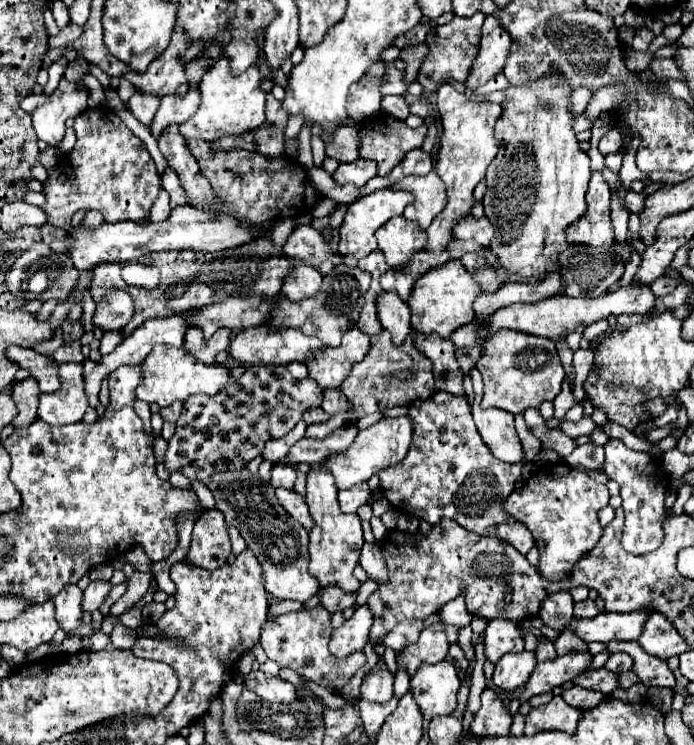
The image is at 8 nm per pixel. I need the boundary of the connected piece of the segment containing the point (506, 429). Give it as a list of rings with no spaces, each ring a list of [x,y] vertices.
[[[478,370],[470,372],[472,384],[474,384],[474,392],[476,392],[476,400],[472,406],[472,416],[476,422],[476,428],[484,440],[484,444],[490,448],[490,452],[494,454],[494,458],[498,458],[500,462],[506,464],[518,464],[524,460],[524,450],[520,444],[520,438],[516,434],[514,428],[514,416],[498,410],[498,408],[490,408],[490,410],[482,410],[480,408],[480,398],[482,398],[482,376]]]

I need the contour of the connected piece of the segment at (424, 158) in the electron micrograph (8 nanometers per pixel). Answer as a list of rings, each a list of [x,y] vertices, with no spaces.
[[[416,148],[416,150],[408,152],[404,156],[404,160],[388,176],[390,176],[390,182],[394,184],[394,182],[402,180],[408,174],[426,176],[430,170],[432,170],[432,154],[426,153],[421,148]]]

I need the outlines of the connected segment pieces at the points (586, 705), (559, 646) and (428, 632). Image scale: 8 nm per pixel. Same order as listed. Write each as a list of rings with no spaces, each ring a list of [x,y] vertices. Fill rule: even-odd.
[[[570,688],[562,692],[562,698],[566,700],[566,704],[580,708],[580,710],[592,710],[594,706],[598,706],[606,696],[602,692],[594,692],[594,690],[586,690],[586,688]]]
[[[562,632],[558,636],[558,640],[554,642],[554,648],[558,652],[558,656],[570,654],[570,652],[586,652],[586,642],[578,640],[578,636],[574,636],[574,632]]]
[[[432,624],[422,630],[420,638],[414,644],[408,644],[396,656],[398,670],[406,670],[408,676],[414,676],[418,666],[436,664],[446,660],[448,656],[448,640],[444,634],[444,624]]]

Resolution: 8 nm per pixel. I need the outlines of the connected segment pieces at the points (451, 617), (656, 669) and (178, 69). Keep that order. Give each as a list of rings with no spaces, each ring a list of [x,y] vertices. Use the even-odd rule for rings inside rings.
[[[464,594],[456,596],[452,602],[448,602],[442,610],[440,610],[440,618],[444,624],[452,624],[456,628],[464,628],[472,622],[472,616],[466,612],[464,606]]]
[[[610,640],[606,642],[608,652],[626,652],[634,660],[634,674],[640,678],[644,686],[662,686],[662,688],[674,688],[676,680],[672,670],[668,668],[666,660],[658,660],[650,656],[648,652],[642,652],[638,642],[624,642],[624,640]]]
[[[174,28],[170,46],[166,52],[156,58],[144,74],[138,72],[128,72],[124,78],[130,80],[140,92],[154,94],[154,96],[170,96],[170,94],[180,94],[186,96],[188,84],[186,84],[186,74],[184,74],[184,62],[178,60],[178,54],[188,48],[188,36],[180,28]]]

